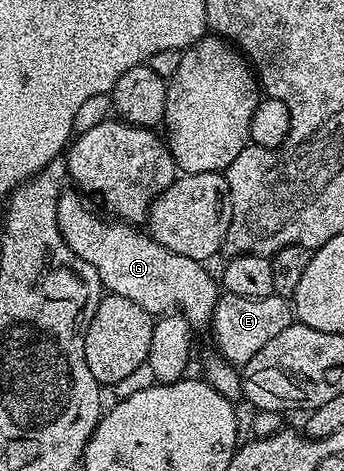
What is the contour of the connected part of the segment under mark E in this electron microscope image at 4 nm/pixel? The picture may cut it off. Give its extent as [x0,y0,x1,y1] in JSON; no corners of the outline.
[211,292,294,367]

